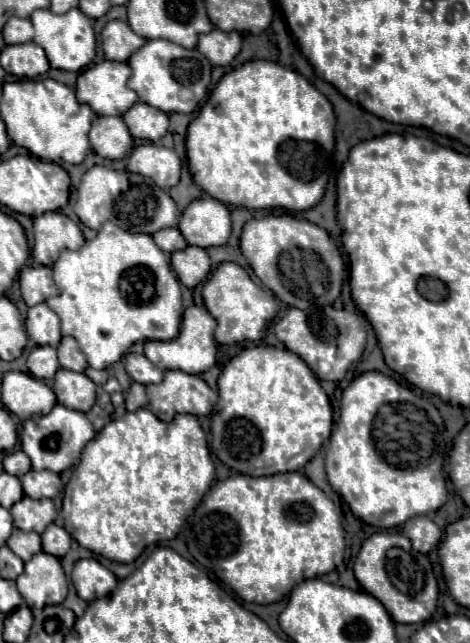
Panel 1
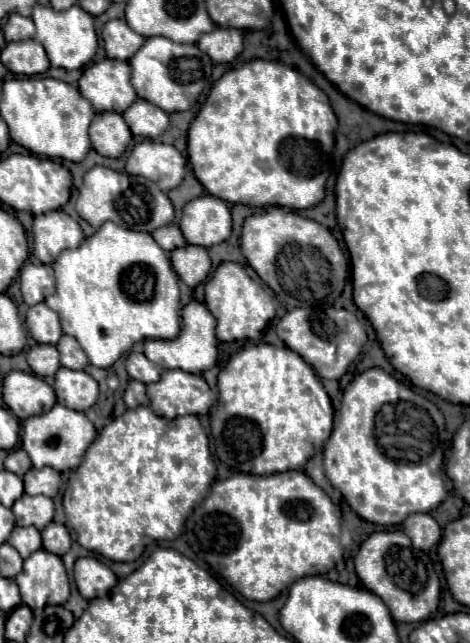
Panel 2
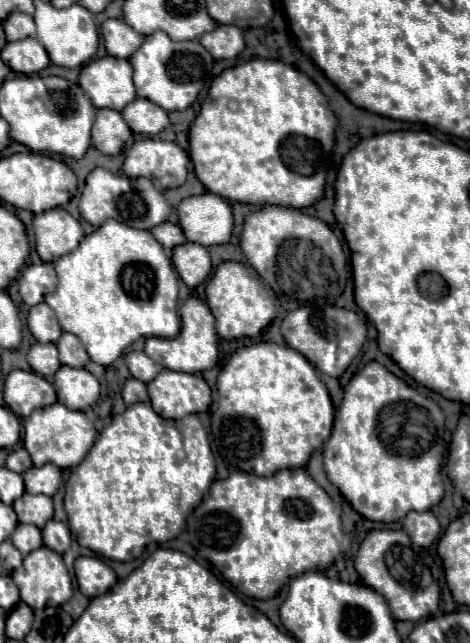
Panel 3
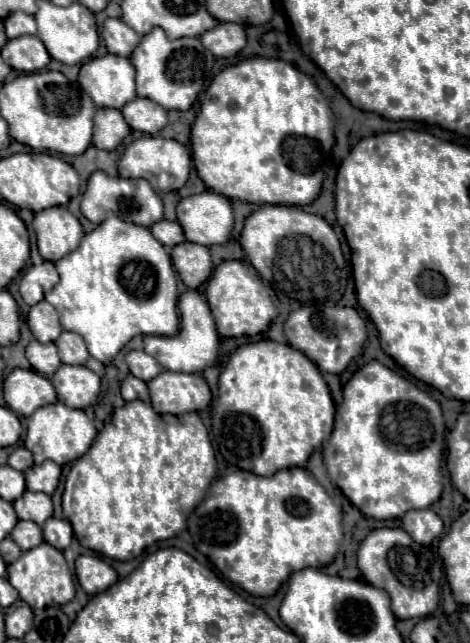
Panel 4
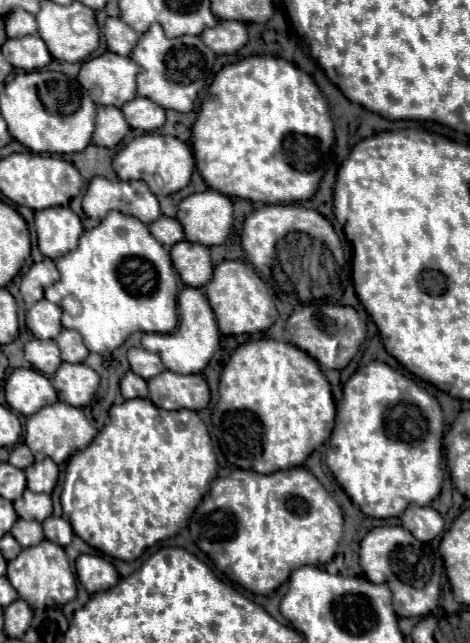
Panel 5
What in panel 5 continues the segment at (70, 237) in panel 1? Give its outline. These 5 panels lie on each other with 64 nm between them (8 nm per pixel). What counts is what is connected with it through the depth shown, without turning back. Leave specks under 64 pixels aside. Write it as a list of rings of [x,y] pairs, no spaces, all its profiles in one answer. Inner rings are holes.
[[[58,206],[36,212],[38,248],[50,260],[56,260],[72,252],[82,232],[84,232],[82,222],[70,208]]]

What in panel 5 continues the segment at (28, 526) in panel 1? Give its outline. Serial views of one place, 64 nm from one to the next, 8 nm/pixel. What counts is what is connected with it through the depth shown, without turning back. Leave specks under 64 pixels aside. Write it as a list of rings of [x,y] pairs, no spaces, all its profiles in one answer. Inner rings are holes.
[[[24,490],[21,498],[14,501],[14,509],[19,518],[44,522],[52,514],[52,500],[48,494]]]

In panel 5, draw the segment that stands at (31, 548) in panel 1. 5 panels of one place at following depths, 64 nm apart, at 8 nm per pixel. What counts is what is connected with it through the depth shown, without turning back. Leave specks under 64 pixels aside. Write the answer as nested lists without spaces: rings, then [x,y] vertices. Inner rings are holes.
[[[18,518],[18,522],[12,526],[10,534],[16,538],[16,542],[22,548],[36,546],[36,544],[40,544],[44,540],[42,524],[36,522],[36,520],[22,520],[22,518]]]

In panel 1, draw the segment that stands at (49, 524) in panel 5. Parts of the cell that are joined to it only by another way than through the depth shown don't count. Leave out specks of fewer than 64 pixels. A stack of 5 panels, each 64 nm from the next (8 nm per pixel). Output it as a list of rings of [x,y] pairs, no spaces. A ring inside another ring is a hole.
[[[50,524],[42,534],[42,550],[56,558],[62,558],[70,550],[70,536],[64,528]]]

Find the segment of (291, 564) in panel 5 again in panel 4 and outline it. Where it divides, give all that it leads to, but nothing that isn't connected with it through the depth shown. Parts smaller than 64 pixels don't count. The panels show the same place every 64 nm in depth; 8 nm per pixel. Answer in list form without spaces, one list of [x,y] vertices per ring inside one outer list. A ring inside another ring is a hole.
[[[229,466],[218,476],[204,502],[188,518],[188,530],[198,552],[210,558],[210,562],[228,578],[252,596],[272,596],[292,572],[302,568],[324,568],[339,551],[343,541],[342,509],[326,490],[314,480],[306,468],[280,470],[274,476],[256,476],[246,470]]]

